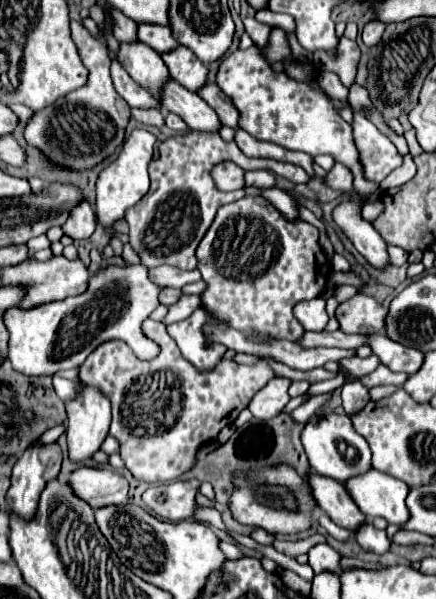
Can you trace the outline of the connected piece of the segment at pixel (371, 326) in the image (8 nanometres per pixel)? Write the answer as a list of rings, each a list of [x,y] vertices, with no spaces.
[[[358,292],[336,308],[336,318],[344,334],[376,334],[384,330],[386,312],[372,296]]]

